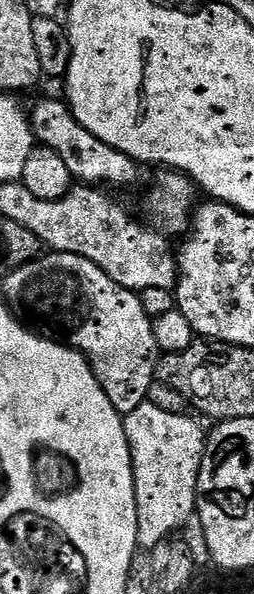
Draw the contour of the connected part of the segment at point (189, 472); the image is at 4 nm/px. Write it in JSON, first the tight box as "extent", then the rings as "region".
{"extent":[124,400,206,551],"region":[[[147,400],[142,403],[142,407],[134,407],[134,411],[126,414],[124,430],[126,439],[130,443],[132,466],[134,467],[134,487],[136,488],[136,506],[138,507],[136,544],[141,550],[151,551],[156,544],[169,540],[175,529],[180,529],[188,520],[193,520],[196,512],[196,488],[204,458],[206,435],[199,429],[195,416],[182,413],[170,415],[170,411],[162,411]]]}

